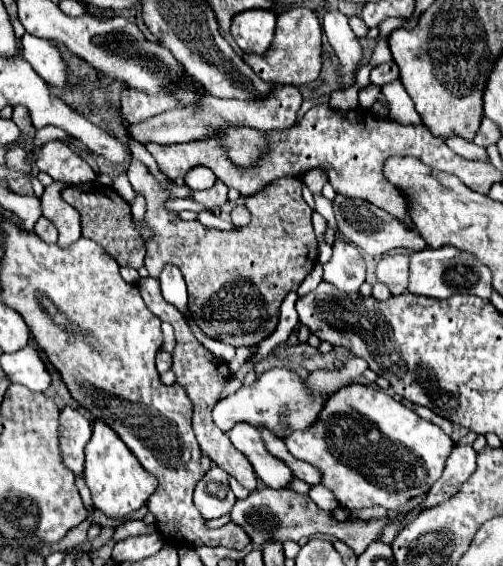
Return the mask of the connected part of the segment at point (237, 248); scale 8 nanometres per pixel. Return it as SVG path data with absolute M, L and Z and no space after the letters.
M133 158L133 160L131 160L131 166L129 166L129 172L127 172L127 178L129 178L131 186L135 188L135 192L141 194L141 196L145 196L145 200L147 200L145 224L151 226L151 228L155 230L155 238L151 238L151 240L147 242L147 256L145 256L145 268L149 270L149 276L157 278L165 264L177 264L177 266L181 268L183 278L185 278L185 282L187 282L187 290L189 290L189 312L191 312L191 316L195 318L197 326L199 326L207 336L211 336L211 338L215 338L215 340L219 340L219 342L231 344L231 346L235 346L235 348L237 348L237 346L255 346L255 344L259 344L263 338L267 338L267 336L275 330L275 326L277 326L277 322L279 322L279 306L281 306L283 298L285 298L291 290L297 290L297 288L299 288L299 284L305 280L305 276L315 268L317 256L319 256L317 238L315 238L313 224L311 224L311 214L313 214L313 210L307 206L307 202L305 202L303 196L301 196L301 186L303 186L301 180L299 180L299 178L289 178L289 176L287 176L287 178L279 178L279 180L273 180L271 184L267 184L261 192L257 192L257 194L253 194L253 196L249 196L249 198L245 198L245 206L247 206L249 212L251 212L251 222L249 222L247 226L235 230L235 232L225 232L225 230L217 230L217 228L207 228L207 226L203 226L201 222L185 222L185 220L179 218L177 212L169 212L169 210L165 208L165 202L169 200L169 192L149 174L149 170L147 170L147 166L145 166L143 162L139 162L139 160Z

